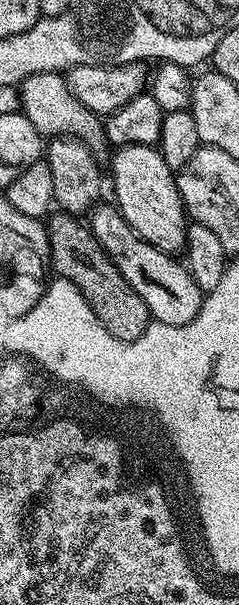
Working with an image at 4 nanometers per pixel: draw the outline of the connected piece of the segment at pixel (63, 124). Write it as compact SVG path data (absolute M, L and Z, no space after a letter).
M35 72L35 76L27 76L27 80L21 82L19 89L21 91L20 113L25 114L27 120L31 120L31 124L35 124L37 131L46 139L68 136L87 143L90 150L94 152L106 149L104 121L98 114L91 112L91 108L75 100L75 92L71 92L71 88L60 73Z

